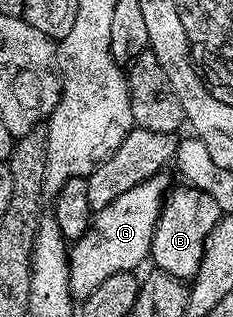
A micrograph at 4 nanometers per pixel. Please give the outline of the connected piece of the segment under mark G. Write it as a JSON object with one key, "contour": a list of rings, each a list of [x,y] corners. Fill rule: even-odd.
{"contour":[[[162,172],[143,180],[143,184],[135,184],[135,188],[123,192],[119,200],[113,200],[107,208],[96,211],[85,235],[69,246],[69,287],[74,299],[91,296],[107,276],[115,276],[115,272],[136,271],[137,265],[150,257],[149,249],[161,207],[171,190],[167,175]]]}

